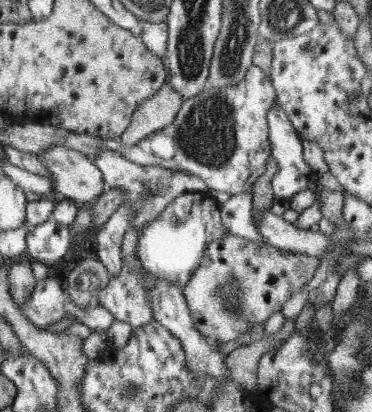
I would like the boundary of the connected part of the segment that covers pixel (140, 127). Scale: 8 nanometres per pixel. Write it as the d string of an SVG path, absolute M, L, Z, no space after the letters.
M166 84L135 111L130 126L120 136L120 140L124 144L136 145L148 135L162 131L175 122L176 115L182 110L183 101L182 94Z

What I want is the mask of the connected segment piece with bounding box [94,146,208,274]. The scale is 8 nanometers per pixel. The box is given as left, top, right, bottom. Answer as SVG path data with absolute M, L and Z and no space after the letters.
M106 146L100 148L99 154L94 158L95 163L103 171L106 184L111 188L120 188L124 192L124 204L132 206L132 214L129 228L122 237L122 247L120 247L121 260L128 262L134 274L140 274L140 261L136 257L136 246L138 246L138 237L148 222L153 221L162 214L162 211L172 200L180 195L192 192L203 192L208 190L207 184L197 176L192 176L184 171L175 171L158 165L146 165L145 167L134 162L126 160L120 152L108 150Z

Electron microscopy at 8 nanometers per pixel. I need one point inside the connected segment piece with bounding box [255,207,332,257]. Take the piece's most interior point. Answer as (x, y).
(276, 231)

